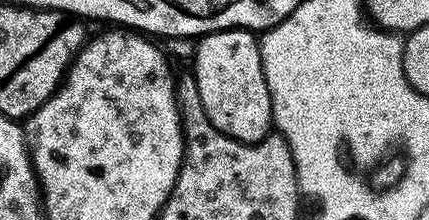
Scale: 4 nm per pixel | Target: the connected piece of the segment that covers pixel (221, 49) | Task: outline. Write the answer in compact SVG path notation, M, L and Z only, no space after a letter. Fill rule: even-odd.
M231 27L228 31L214 31L197 40L198 48L194 51L192 74L198 82L198 92L204 113L224 134L239 139L242 143L258 143L272 131L272 105L268 85L262 68L262 49L255 32L240 27Z

